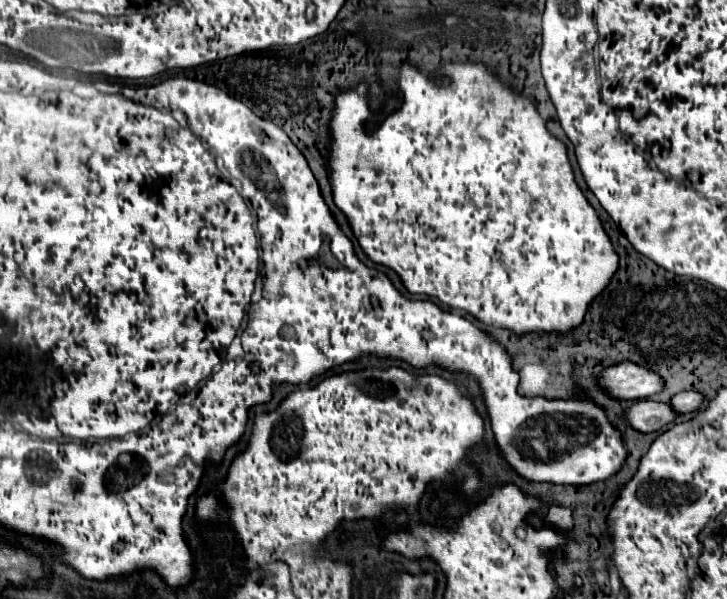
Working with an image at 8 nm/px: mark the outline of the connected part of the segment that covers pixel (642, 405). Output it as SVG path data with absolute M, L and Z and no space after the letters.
M640 400L628 410L628 422L640 432L656 432L676 420L678 412L666 402Z

